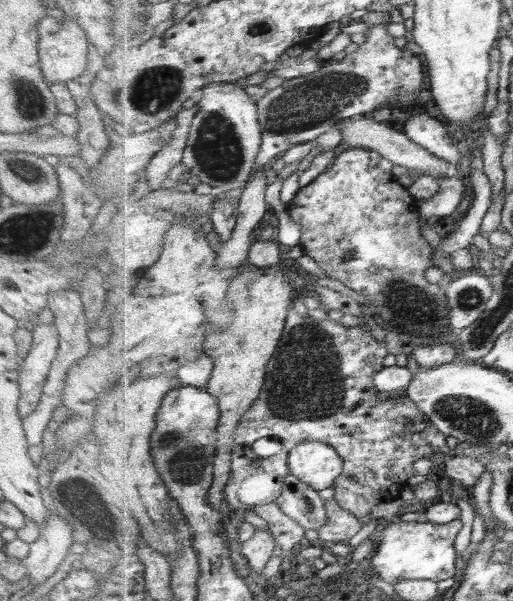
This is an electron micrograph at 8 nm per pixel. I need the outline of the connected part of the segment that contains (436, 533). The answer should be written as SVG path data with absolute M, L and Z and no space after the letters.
M460 519L447 524L435 524L426 520L401 521L390 523L387 520L378 524L375 543L376 551L373 553L371 573L377 573L383 580L395 583L405 579L430 579L433 581L445 581L453 579L457 575L457 551L455 551L455 539L459 531L463 529Z

